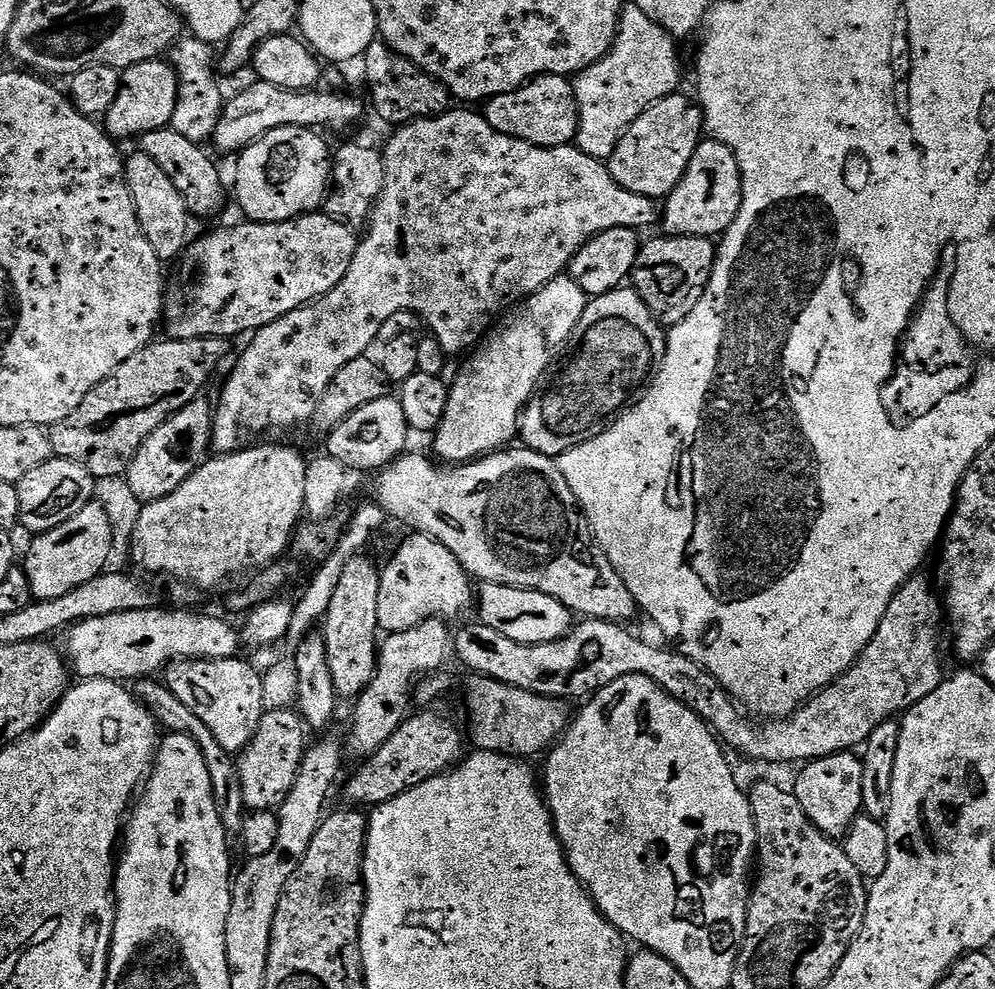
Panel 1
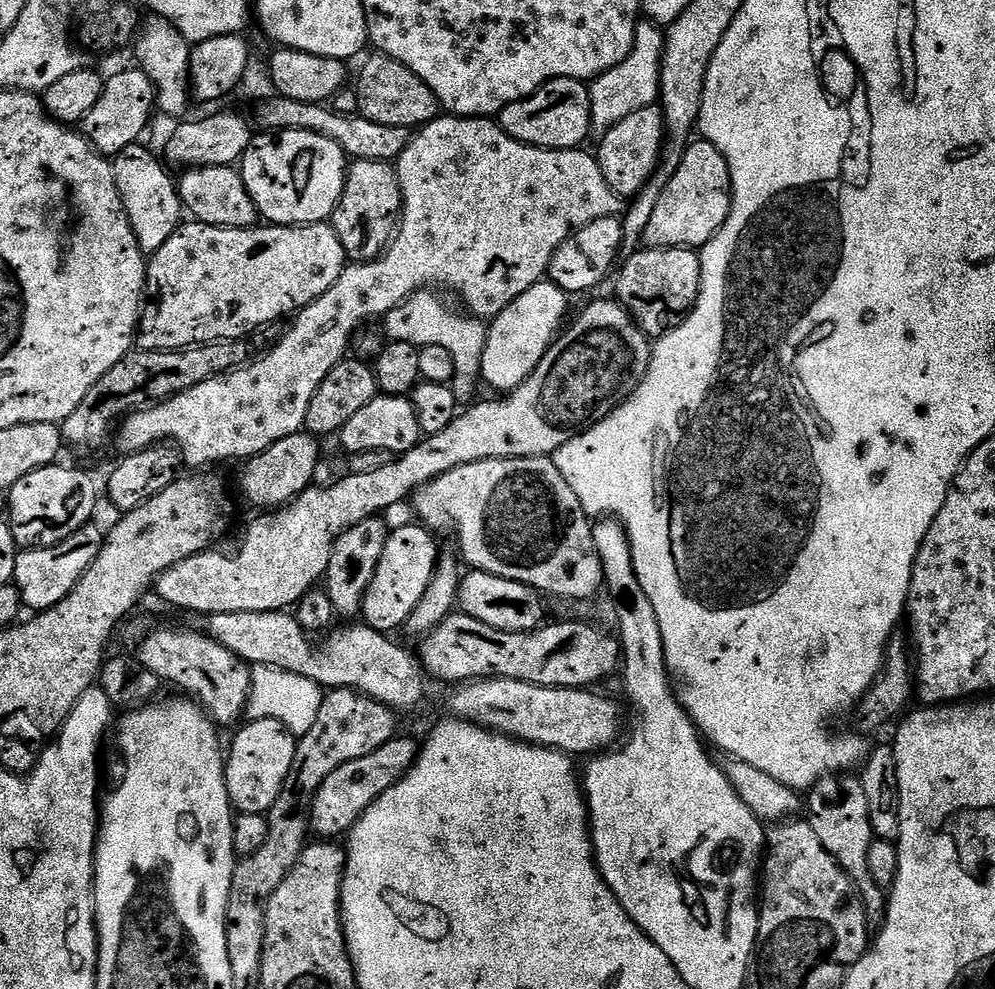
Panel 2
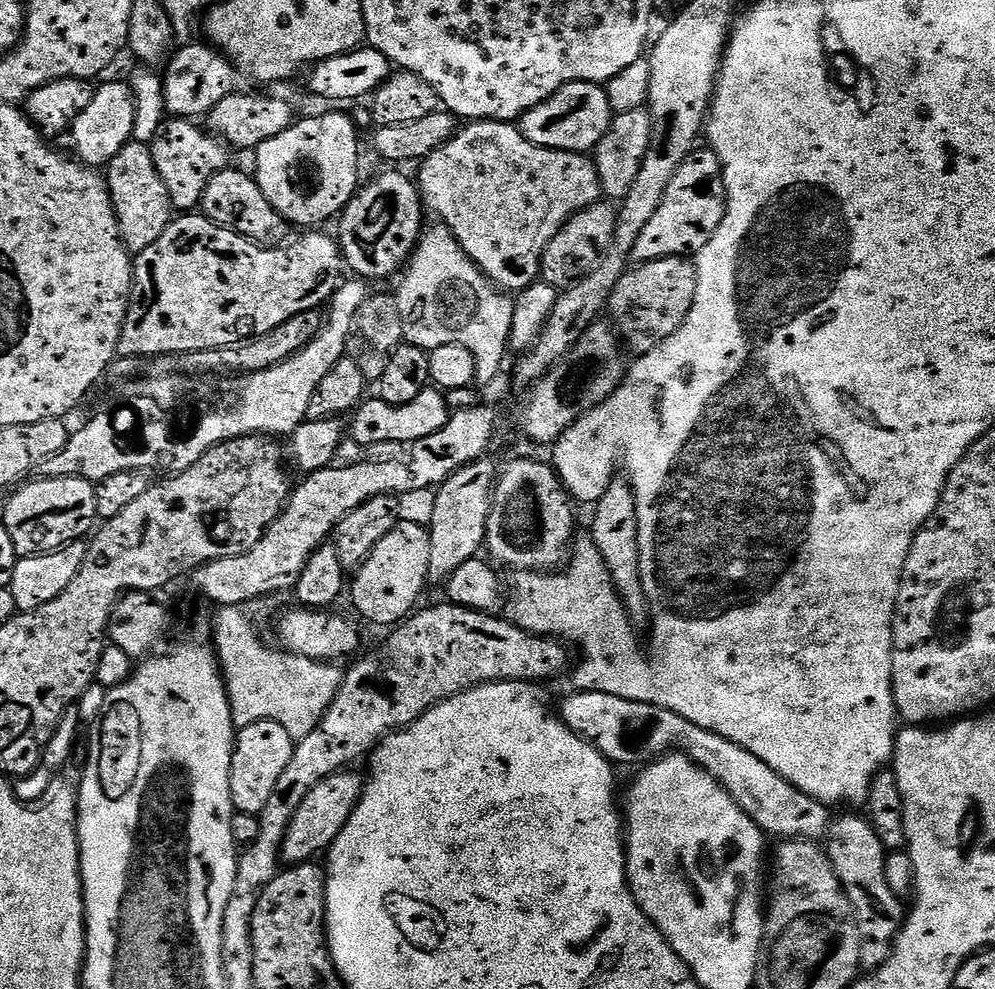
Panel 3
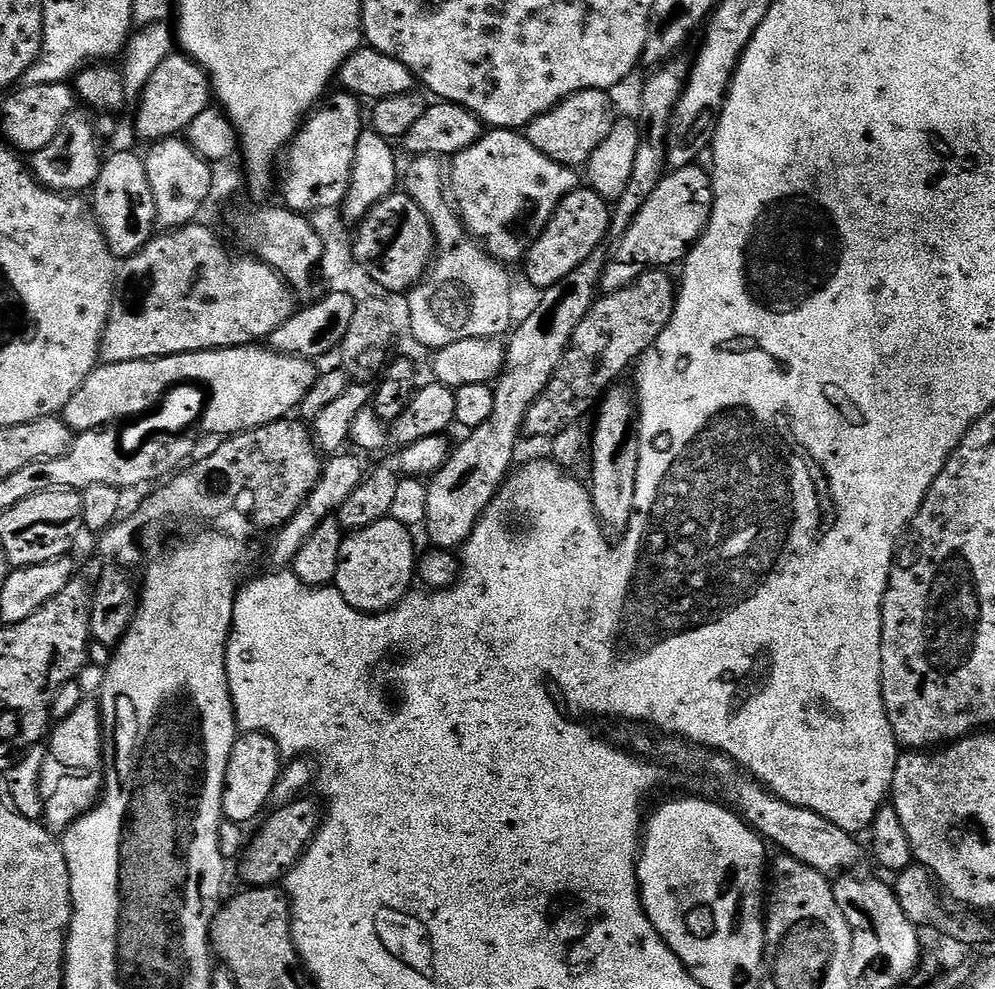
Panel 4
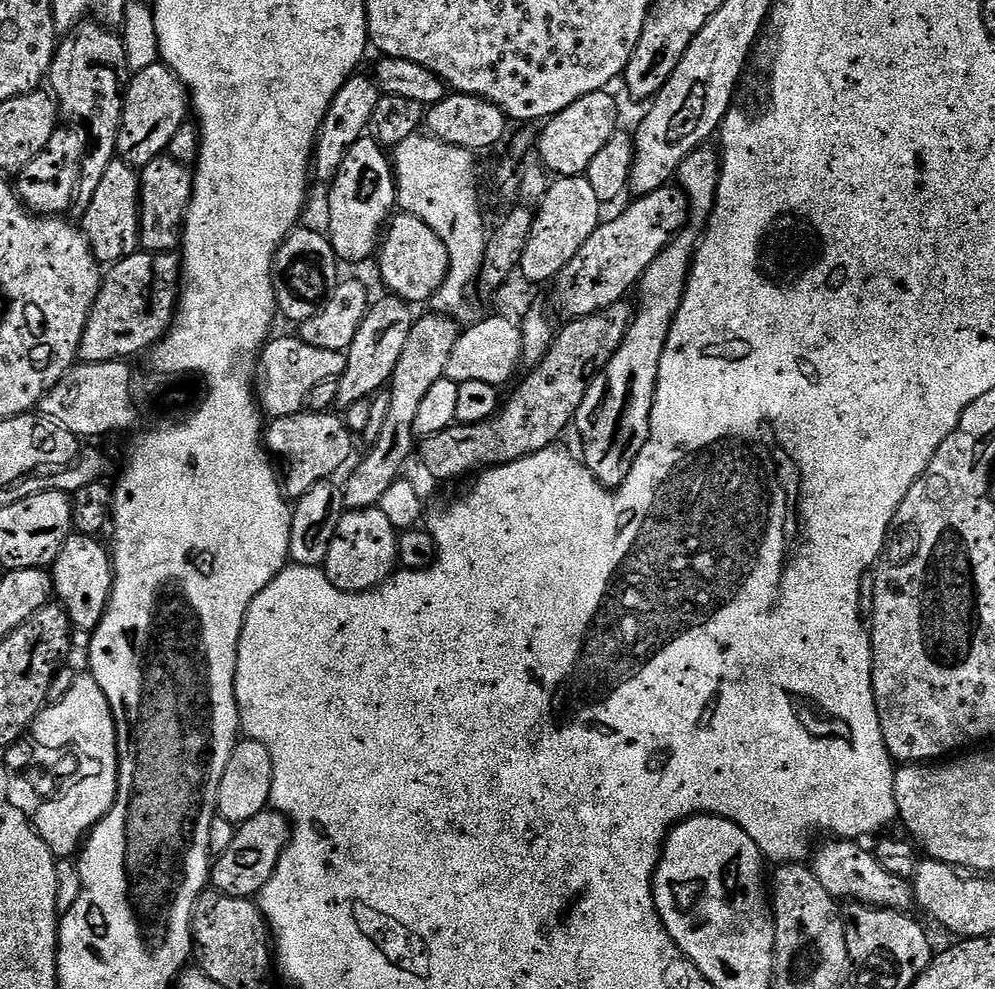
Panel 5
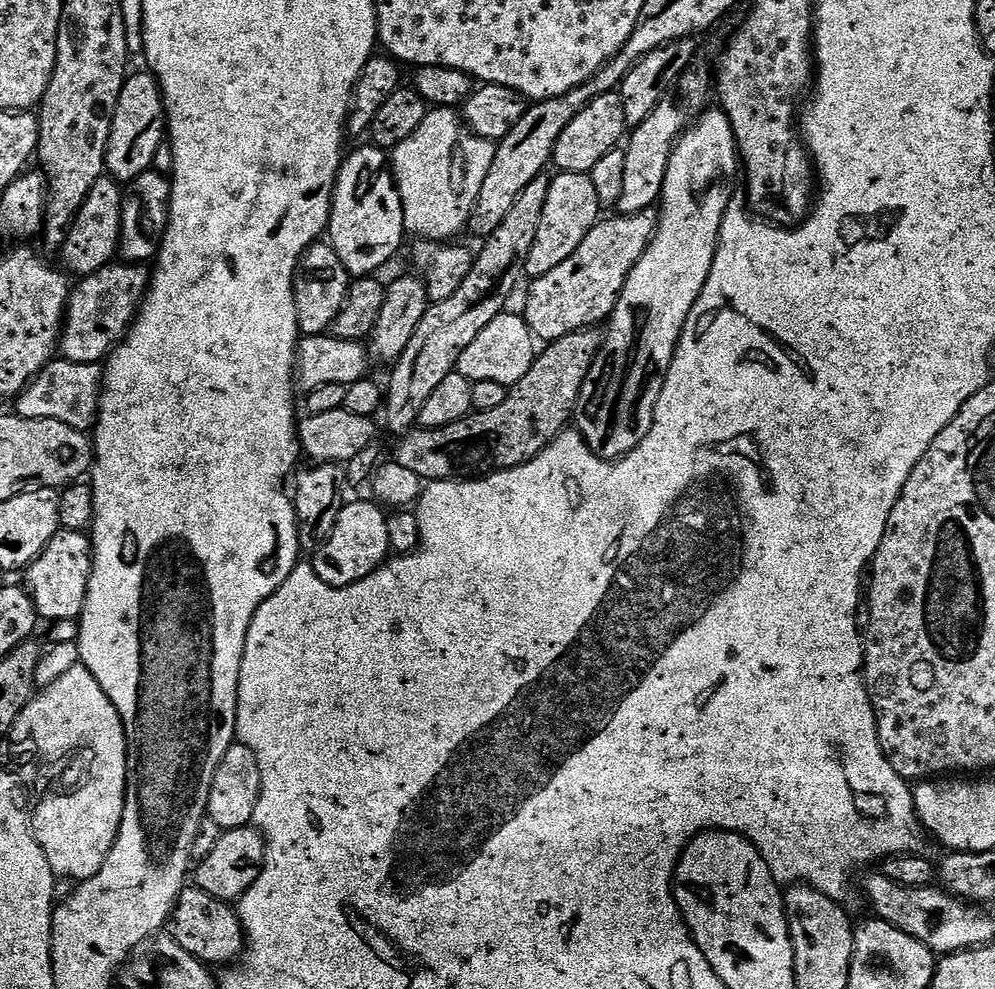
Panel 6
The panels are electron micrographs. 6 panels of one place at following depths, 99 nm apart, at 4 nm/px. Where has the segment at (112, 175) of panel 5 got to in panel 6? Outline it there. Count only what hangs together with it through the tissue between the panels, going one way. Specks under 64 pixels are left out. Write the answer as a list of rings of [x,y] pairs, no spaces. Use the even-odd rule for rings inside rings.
[[[107,174],[100,176],[98,182],[94,182],[94,186],[90,189],[90,194],[86,194],[86,202],[82,202],[82,206],[77,210],[68,236],[62,245],[65,264],[63,267],[73,277],[76,275],[76,278],[83,278],[94,274],[107,268],[117,259],[120,251],[123,197],[121,185],[113,176]]]

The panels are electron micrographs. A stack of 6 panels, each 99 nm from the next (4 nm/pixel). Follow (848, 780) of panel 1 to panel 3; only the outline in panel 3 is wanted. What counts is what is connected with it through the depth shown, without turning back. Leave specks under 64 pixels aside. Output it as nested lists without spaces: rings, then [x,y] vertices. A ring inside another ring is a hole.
[[[848,810],[845,816],[831,821],[826,837],[828,860],[834,866],[834,874],[850,898],[850,906],[856,912],[856,925],[860,931],[860,966],[864,970],[875,970],[883,966],[892,954],[892,945],[906,919],[906,908],[901,897],[890,890],[886,882],[886,862],[888,852],[878,842],[874,826],[867,815],[855,816],[855,811]]]

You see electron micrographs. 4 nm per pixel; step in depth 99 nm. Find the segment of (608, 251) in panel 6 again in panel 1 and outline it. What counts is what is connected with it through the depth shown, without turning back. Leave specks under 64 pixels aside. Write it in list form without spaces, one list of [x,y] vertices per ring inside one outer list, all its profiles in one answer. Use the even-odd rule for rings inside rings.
[[[711,138],[701,139],[690,166],[678,186],[662,204],[663,231],[670,236],[723,237],[724,231],[738,218],[742,206],[742,178],[738,170],[738,158],[730,146]]]

